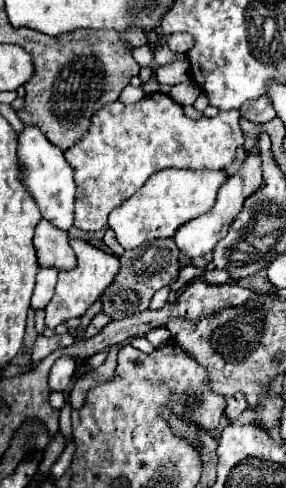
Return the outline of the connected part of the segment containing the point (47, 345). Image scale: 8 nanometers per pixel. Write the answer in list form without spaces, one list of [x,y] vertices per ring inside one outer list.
[[[38,336],[36,344],[34,344],[34,350],[32,350],[32,362],[38,364],[38,362],[40,362],[44,356],[48,356],[56,346],[58,346],[58,336],[52,336],[52,338]]]

